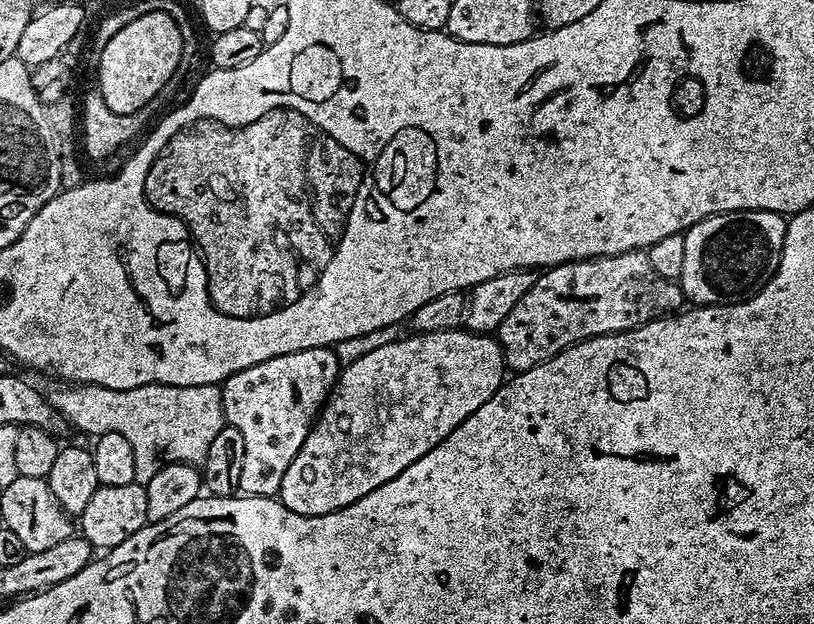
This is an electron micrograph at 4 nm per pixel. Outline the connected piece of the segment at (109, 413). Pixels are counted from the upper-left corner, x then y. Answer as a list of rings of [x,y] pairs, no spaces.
[[[82,384],[64,386],[51,402],[75,431],[89,432],[92,438],[107,432],[122,434],[134,450],[136,483],[146,485],[163,464],[199,465],[204,461],[210,442],[226,426],[220,389],[220,384],[147,384],[115,392],[97,384]]]

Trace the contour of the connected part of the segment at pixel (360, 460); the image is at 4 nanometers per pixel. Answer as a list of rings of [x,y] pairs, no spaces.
[[[451,328],[445,332],[408,334],[405,337],[405,340],[392,340],[389,344],[380,344],[377,348],[362,353],[357,360],[352,360],[349,364],[347,361],[343,365],[340,375],[336,378],[336,384],[332,387],[331,394],[320,410],[316,423],[308,431],[306,442],[302,442],[302,450],[298,450],[294,462],[290,462],[290,470],[286,470],[286,474],[282,478],[282,486],[278,493],[281,504],[285,504],[290,510],[303,516],[321,516],[327,512],[350,506],[354,501],[373,492],[378,486],[390,482],[390,478],[402,474],[402,470],[406,470],[406,466],[418,462],[418,458],[422,458],[431,448],[441,444],[463,420],[470,418],[470,414],[474,414],[474,410],[478,410],[478,406],[482,406],[482,402],[489,400],[500,389],[501,384],[505,383],[504,351],[500,349],[500,341],[496,339],[495,335]]]

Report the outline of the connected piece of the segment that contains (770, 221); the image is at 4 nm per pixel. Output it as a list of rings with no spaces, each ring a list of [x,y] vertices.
[[[723,212],[699,220],[683,233],[686,255],[678,281],[685,301],[696,306],[741,304],[758,294],[778,270],[788,220],[779,212]]]

